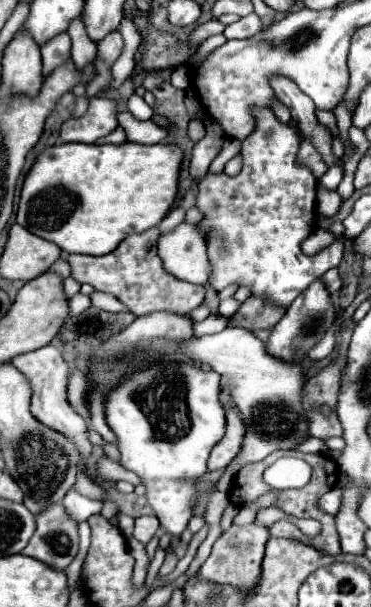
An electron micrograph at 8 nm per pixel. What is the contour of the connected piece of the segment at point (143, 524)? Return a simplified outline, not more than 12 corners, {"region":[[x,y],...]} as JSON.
{"region":[[141,516],[135,520],[133,536],[149,542],[159,526],[157,518]]}

